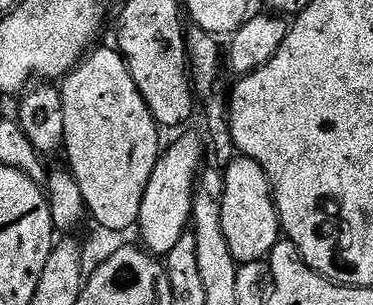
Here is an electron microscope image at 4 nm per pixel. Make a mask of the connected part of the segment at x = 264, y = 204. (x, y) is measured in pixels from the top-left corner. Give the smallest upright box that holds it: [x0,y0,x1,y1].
[221,154,281,265]

